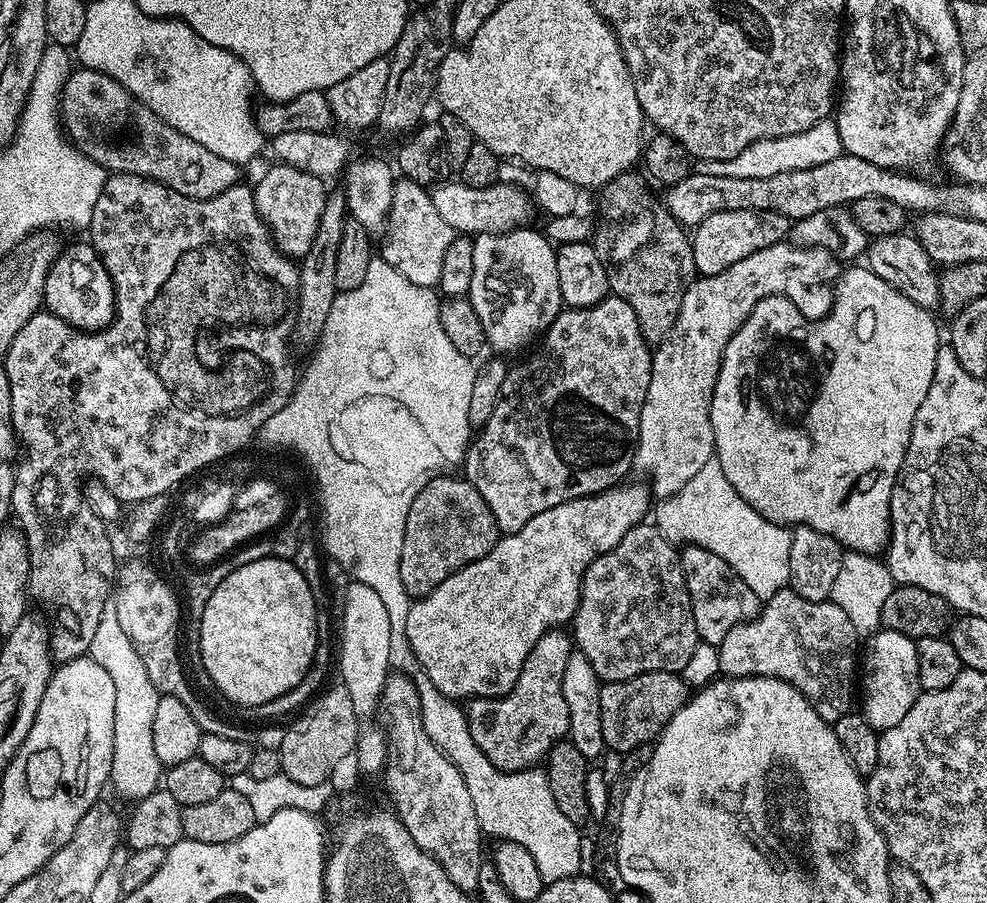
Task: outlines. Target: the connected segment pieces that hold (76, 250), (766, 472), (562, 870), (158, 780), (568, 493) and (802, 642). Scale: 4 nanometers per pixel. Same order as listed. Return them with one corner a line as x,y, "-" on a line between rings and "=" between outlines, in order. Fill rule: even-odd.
91,243
72,244
61,251
46,274
43,307
69,328
95,334
108,327
116,314
116,291
99,254
=
848,266
840,273
840,277
834,283
836,289
836,297
832,300
832,309
828,312
825,320
816,320
811,324
806,317
800,313
800,308
794,301
788,300
787,295
781,294
771,296
770,298
762,298
758,302
758,306
754,306
754,310
750,310
750,314
746,318
746,322
742,322
742,326
730,338
730,342
724,351
724,357
720,363
718,370
718,378
714,382
714,394
710,402
710,426
714,430
714,446
716,451
714,459
722,466
722,474
726,474
726,479
730,481
730,486
734,486
734,490
738,490
738,494
750,506
754,506
754,510
758,510
758,514
762,514
762,518
766,518
775,524
783,524
785,526
803,526
805,528
813,528
822,534
830,534
830,538
834,538
840,543
841,548
848,552
860,552
862,555
879,557
881,553
888,547
888,533
892,531
892,523
888,515
890,514
890,498
894,490
894,482
898,470
904,461
906,450
910,446
910,430
914,426
914,414
918,414
918,406
922,406
922,401
926,399
926,394
930,391
930,382
934,382
934,358
938,354
938,350
942,347
940,340
940,332
936,329
936,320
929,309
918,306
914,302
910,302
910,298
906,298
902,294
898,294
898,290
894,290
894,286
890,286
882,278
878,278
878,274
874,274
866,266
860,268
852,268
856,266
=
417,671
414,676
416,692
420,695
420,713
426,726
426,734
441,752
458,766
464,776
466,790
470,790
470,802
474,802
474,814
478,814
480,831
485,837
496,836
497,841
509,840
518,842
518,846
526,846
538,866
538,874
542,874
545,884
553,884
562,878
570,878
581,871
580,868
580,831
581,829
562,810
558,810
558,802
554,802
554,794
550,794
550,782
547,771
539,767
527,768
524,772
501,772
474,746
474,738
470,738
468,718
465,709
459,703
448,699
430,682
425,672
=
108,606
102,614
87,655
114,681
114,758
110,788
129,802
141,800
162,784
162,766
154,752
154,713
161,695
150,682
150,674
146,674
146,666
142,666
138,650
134,650
130,638
126,638
115,607
=
610,294
605,300
589,308
565,307
556,315
548,331
543,333
543,340
544,349
537,356
530,357
521,368
513,367
508,371
506,382
502,382
500,387
500,391
504,395
501,395
500,401
494,406
494,414
490,414
484,427
471,437
468,450
464,453
463,479
471,482
474,490
478,490
478,494
482,494
486,506
490,506
490,514
494,514
497,529
504,534
522,530
522,526
526,526
526,522
530,522
530,518
542,514
542,510
550,510
562,502
570,502
583,496
597,496
600,492
617,487
627,477
624,475
633,471
632,459
636,453
636,443
638,442
640,411
642,402
646,402
646,390
650,386
653,349
642,334
638,316
634,314
630,302
=
783,588
778,594
774,594
769,600
763,601
759,614
752,620
747,620
741,624
736,624
734,630
730,630
730,634
726,634
726,638
722,638
720,643
720,670
725,677
733,676
773,676
787,684
793,684
803,696
810,702
810,706
814,706
814,710
818,710
818,714
830,725
835,725
838,718
842,718
847,712
853,711
852,704
852,687
858,684
858,635
854,630
854,626
850,624
850,619
838,607
838,605
823,600
822,602
810,602
806,598
802,598
798,594
794,594
792,589

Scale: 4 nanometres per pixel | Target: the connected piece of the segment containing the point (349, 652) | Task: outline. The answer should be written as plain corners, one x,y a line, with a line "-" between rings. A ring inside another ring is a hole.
349,583
349,588
344,592
344,625
340,628
340,656
338,652
338,662
340,658
340,676
342,687
350,690
350,698
354,698
354,710
357,717
375,717
378,712
380,695
384,692
384,683
390,675
388,663
392,660
392,633
394,627
391,614
386,611
385,605
378,598
375,590
370,590
370,586
365,584

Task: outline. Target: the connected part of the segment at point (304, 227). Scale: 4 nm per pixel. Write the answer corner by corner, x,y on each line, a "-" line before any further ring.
276,162
272,166
254,184
258,214
264,219
265,226
272,233
272,241
283,256
303,258
306,250
310,250
310,242
314,242
314,234
326,206
328,192
324,188
325,181
292,165

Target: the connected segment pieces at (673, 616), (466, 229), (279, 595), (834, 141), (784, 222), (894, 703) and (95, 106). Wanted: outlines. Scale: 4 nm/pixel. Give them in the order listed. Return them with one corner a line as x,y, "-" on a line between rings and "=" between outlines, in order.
641,522
635,524
626,534
626,538
622,538
622,542
618,542
618,546
614,546
614,550
606,550
606,554
594,558
594,562
590,562
590,566
584,572
584,577
580,579
580,605
576,607
576,614
570,621
570,635
575,647
586,658
586,662
590,662
590,666
594,666
594,674
598,674
598,678
602,682
629,680
638,674
646,674
647,672
683,673
686,662
690,662
690,654
694,654
694,650
697,644
701,643
701,639
694,626
694,610
690,606
690,594
686,590
686,578
682,574
677,549
657,530
655,523
=
441,182
435,185
431,189
431,194
434,206
438,209
438,214
442,214
442,219
446,222
446,226
450,226
453,233
483,234
486,232
512,232
515,228
523,228
533,223
532,212
534,213
534,204
525,189
524,193
522,189
515,188
512,184
503,184
503,182
497,182
485,188
472,188
469,184
463,182
455,182
456,184
448,183
=
267,556
258,562
238,566
218,583
218,590
210,594
202,610
198,625
200,631
200,660
212,684
232,704
241,704
248,710
269,704
282,694
294,690
312,669
316,658
316,603
306,578
296,569
292,560
=
835,119
820,120
810,130
802,130
789,136
772,136
769,140
755,140
742,154
729,160
696,160
695,171
702,174
718,174
726,178
770,178
772,174
782,174
799,168
822,166
830,158
842,155
840,139
836,130
=
722,210
718,214
710,214
710,218
696,225
690,236
694,266
700,276
722,274
726,266
734,266
734,262
742,262
742,258
750,258
750,254
766,250
766,246
781,243
789,232
790,221
782,214
762,210
=
889,628
875,631
867,637
866,643
868,645
862,648
862,714
866,722
870,722
870,726
881,733
890,730
890,726
898,726
898,722
902,722
902,717
910,711
910,706
914,706
920,697
922,689
918,678
918,650
916,641
=
82,66
70,72
60,94
59,121
71,144
86,158
93,159
108,174
120,172
116,174
123,174
128,178
141,176
143,180
156,180
178,194
186,194
186,198
199,200
214,198
222,194
222,190
230,190
242,180
241,165
226,158
218,158
218,154
206,150
202,142
194,142
194,138
186,138
186,134
174,130
174,126
154,114
154,110
150,110
148,105
132,95
129,89
118,86
118,82
110,78
107,72
86,70

